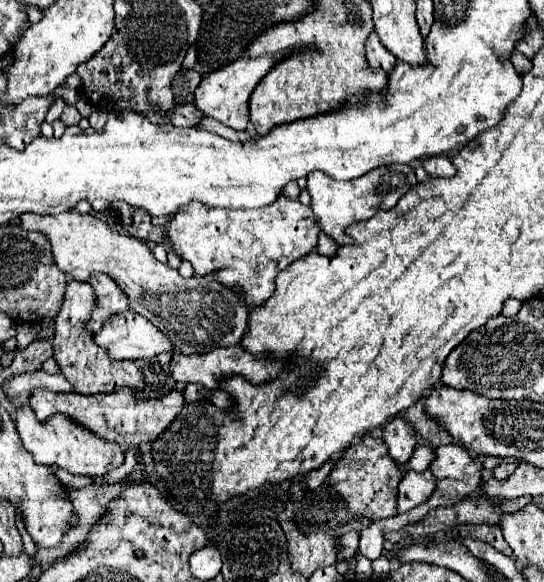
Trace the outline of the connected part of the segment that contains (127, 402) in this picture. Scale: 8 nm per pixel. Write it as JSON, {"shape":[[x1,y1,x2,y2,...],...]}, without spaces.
{"shape":[[35,389,29,395,29,407,35,411,35,417,45,423,49,417,61,413,67,415,73,423,79,423,83,429,95,433,105,441,113,441,123,449,141,449,143,445,153,443,179,415,183,409,185,399,181,391,171,391,163,399,137,399,131,391,119,393,99,393,99,395,75,395,73,391,67,393,53,393,45,389]]}

